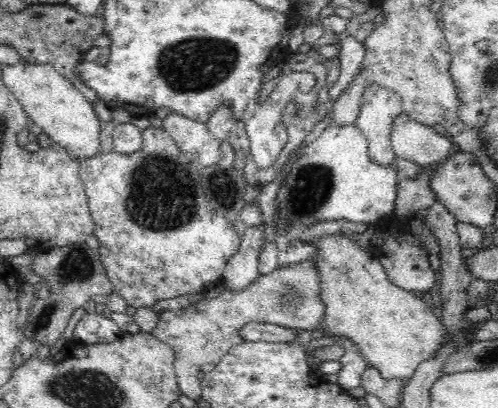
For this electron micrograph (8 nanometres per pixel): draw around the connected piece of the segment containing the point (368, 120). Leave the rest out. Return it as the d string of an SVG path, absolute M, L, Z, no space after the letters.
M377 84L365 90L356 125L368 141L369 158L379 166L394 165L396 154L392 149L390 137L393 121L399 114L403 114L402 99L393 90Z

